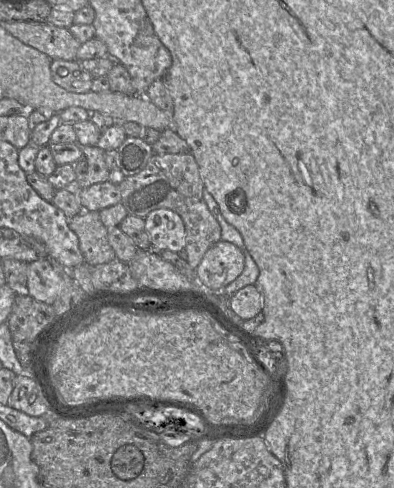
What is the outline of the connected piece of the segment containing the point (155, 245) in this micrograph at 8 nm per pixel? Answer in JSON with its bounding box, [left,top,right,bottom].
[144,209,185,253]

